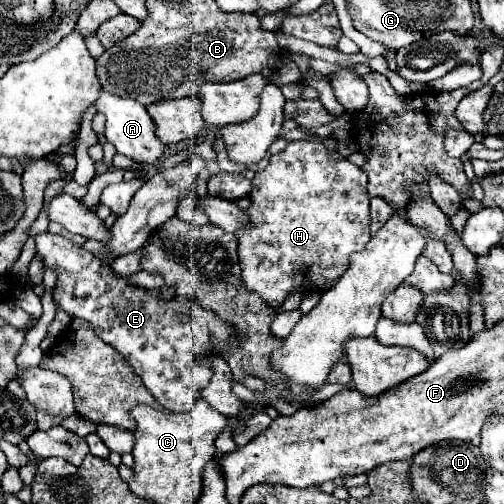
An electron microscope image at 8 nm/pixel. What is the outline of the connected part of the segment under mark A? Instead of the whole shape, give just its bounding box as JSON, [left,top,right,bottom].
[97,90,167,164]

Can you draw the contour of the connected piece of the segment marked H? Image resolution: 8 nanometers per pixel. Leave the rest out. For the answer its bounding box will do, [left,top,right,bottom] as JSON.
[235,140,369,308]

